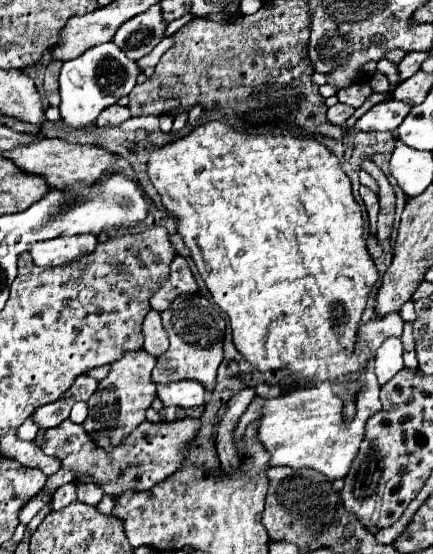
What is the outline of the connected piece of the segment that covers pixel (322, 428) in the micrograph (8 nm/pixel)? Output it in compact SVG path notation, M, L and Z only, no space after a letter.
M368 369L366 385L358 393L356 415L350 423L344 423L342 399L332 393L330 383L322 383L312 389L296 389L276 399L254 397L248 409L240 415L232 433L236 453L240 459L246 459L244 433L252 423L256 423L256 437L264 445L264 449L270 453L272 467L274 465L288 465L292 469L306 467L306 469L324 473L328 479L342 479L348 473L350 463L354 461L358 453L358 445L364 437L366 419L380 409L378 391L380 391L380 385L376 381L376 375L372 369Z

